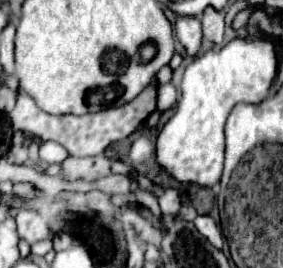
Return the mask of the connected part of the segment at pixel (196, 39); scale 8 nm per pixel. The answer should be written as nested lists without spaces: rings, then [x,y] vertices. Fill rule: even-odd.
[[[176,16],[174,32],[176,32],[176,38],[180,40],[180,44],[186,48],[188,56],[196,56],[200,52],[204,36],[202,36],[202,24],[198,18]]]

